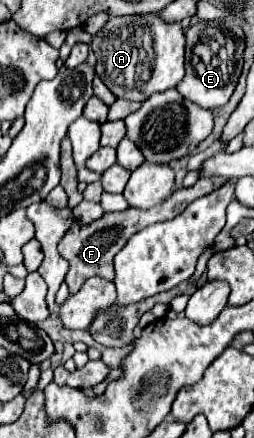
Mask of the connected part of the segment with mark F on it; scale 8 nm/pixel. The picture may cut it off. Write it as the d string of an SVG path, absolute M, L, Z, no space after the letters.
M203 178L197 180L195 186L191 188L179 188L175 190L175 194L165 200L161 206L153 206L149 210L137 210L137 208L129 208L125 212L113 212L113 214L105 214L101 220L95 220L93 224L83 224L83 222L75 222L73 230L69 230L69 234L65 234L65 238L61 240L61 256L69 260L71 268L69 274L65 278L65 282L69 284L69 292L75 294L83 282L91 276L101 276L105 280L113 280L113 256L125 246L125 242L137 232L143 230L145 226L151 226L155 222L163 222L163 220L171 220L177 214L181 214L193 200L197 200L201 194L211 194L213 190L221 188L227 180L225 178Z

